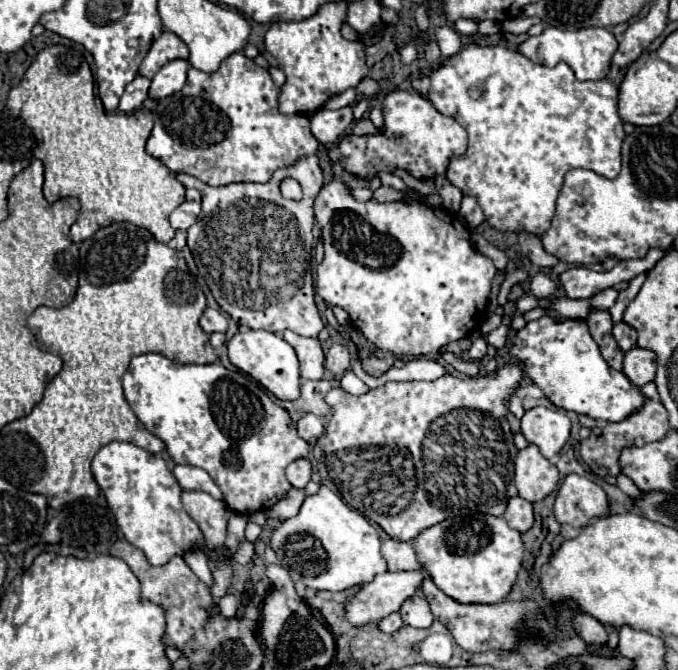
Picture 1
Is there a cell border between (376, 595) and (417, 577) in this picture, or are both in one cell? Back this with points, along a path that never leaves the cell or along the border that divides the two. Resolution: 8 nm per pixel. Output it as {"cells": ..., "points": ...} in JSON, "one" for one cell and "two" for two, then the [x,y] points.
{"cells":"one","points":[[396,588]]}

